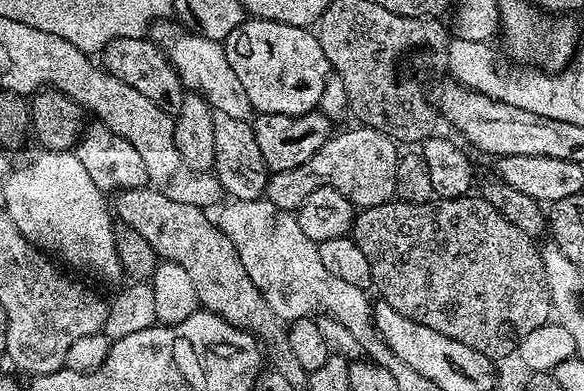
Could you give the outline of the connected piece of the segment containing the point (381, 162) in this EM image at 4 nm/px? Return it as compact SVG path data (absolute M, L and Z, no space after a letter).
M356 127L345 132L338 131L330 137L325 150L317 152L305 163L305 172L310 172L309 180L317 180L323 186L332 184L349 197L354 207L364 209L394 199L396 170L401 156L392 137L376 128Z

